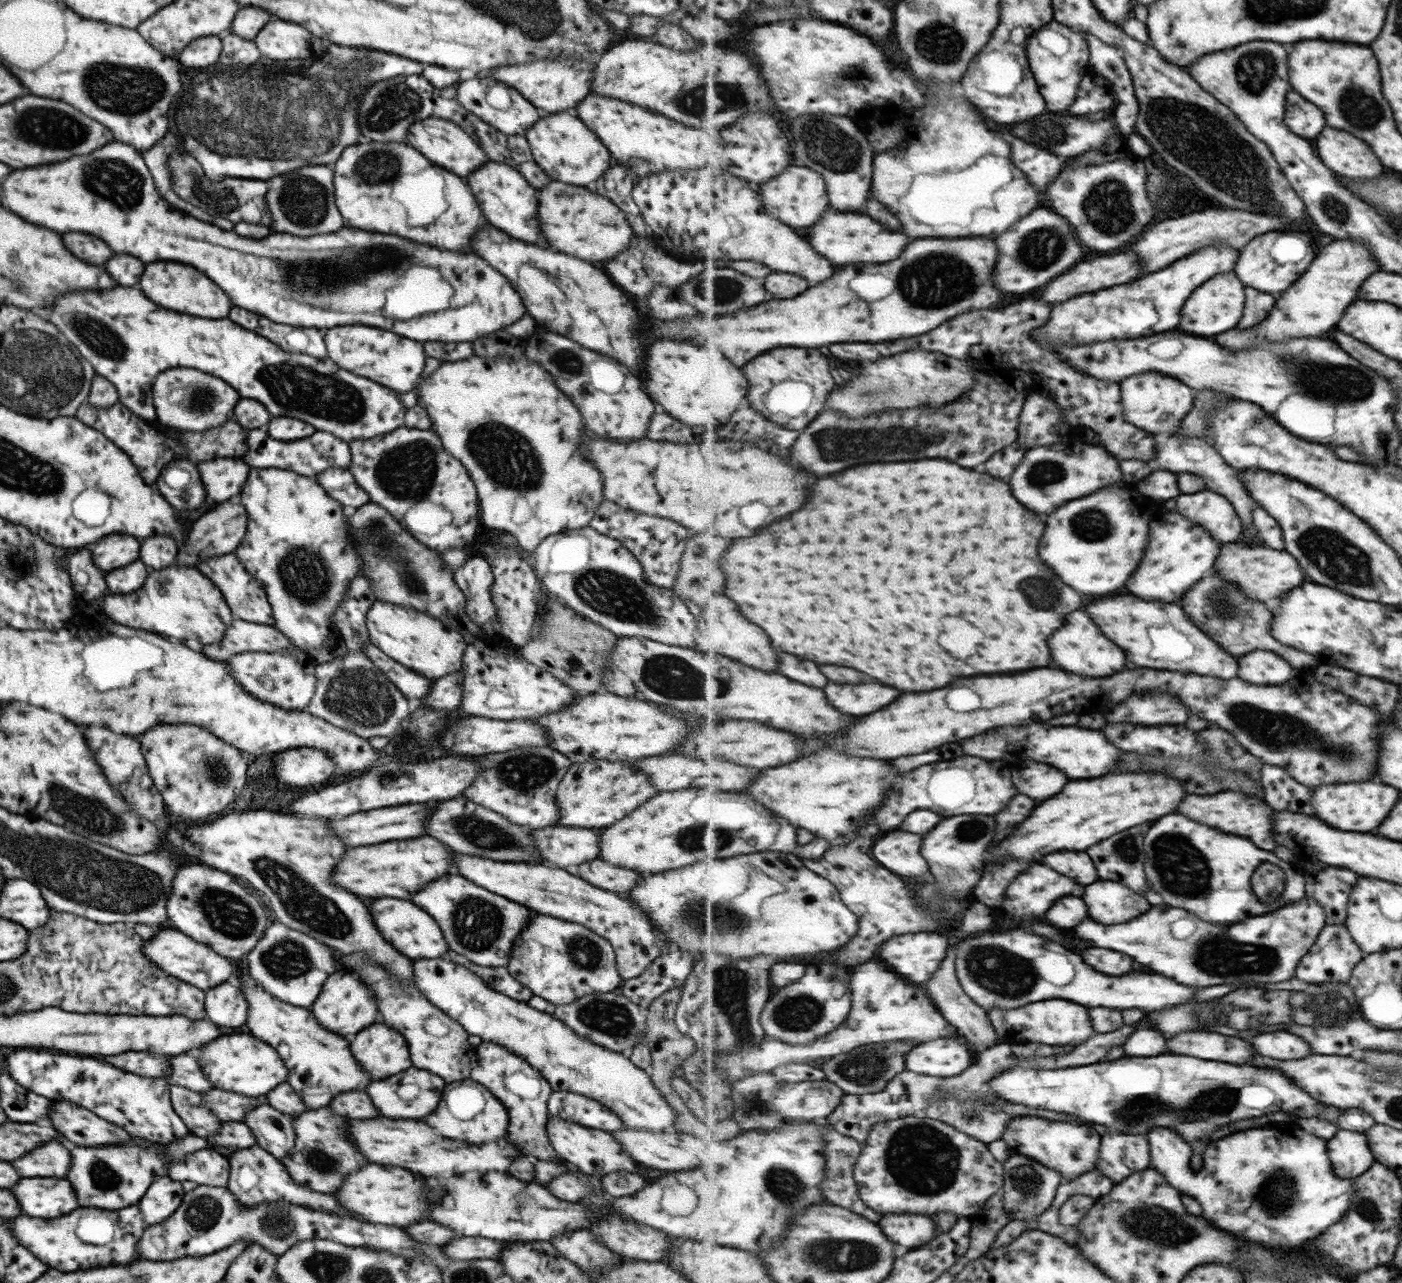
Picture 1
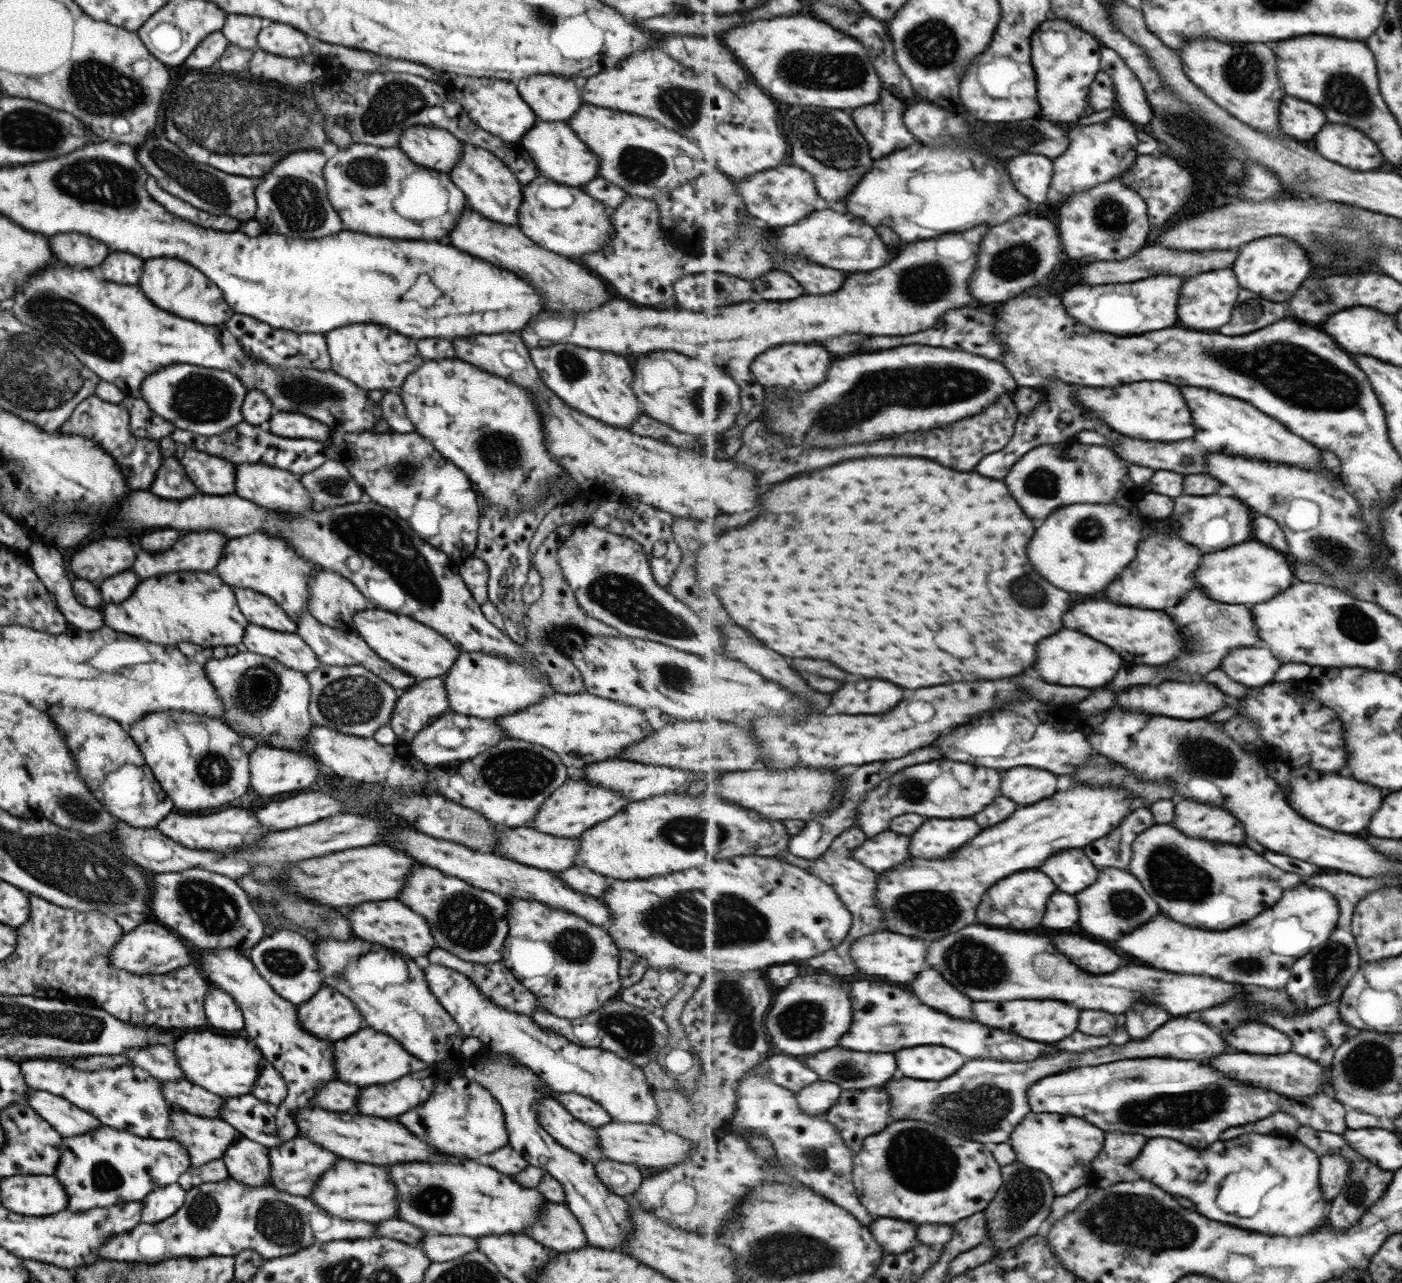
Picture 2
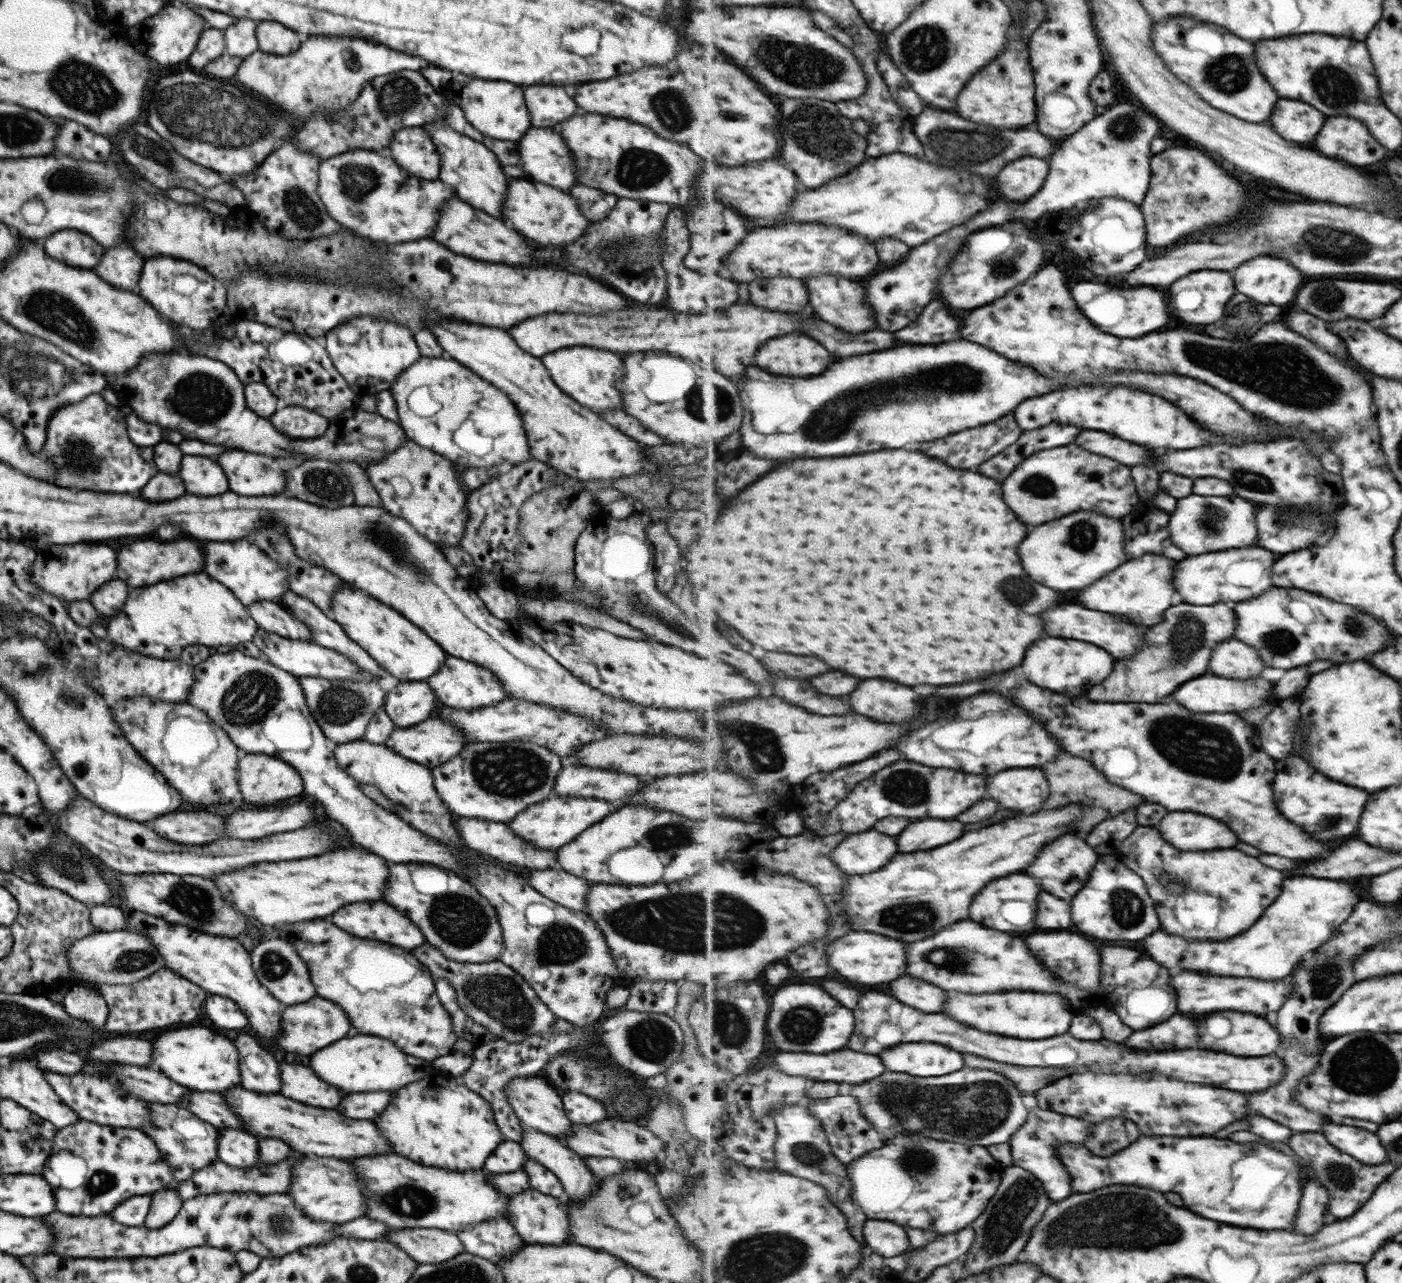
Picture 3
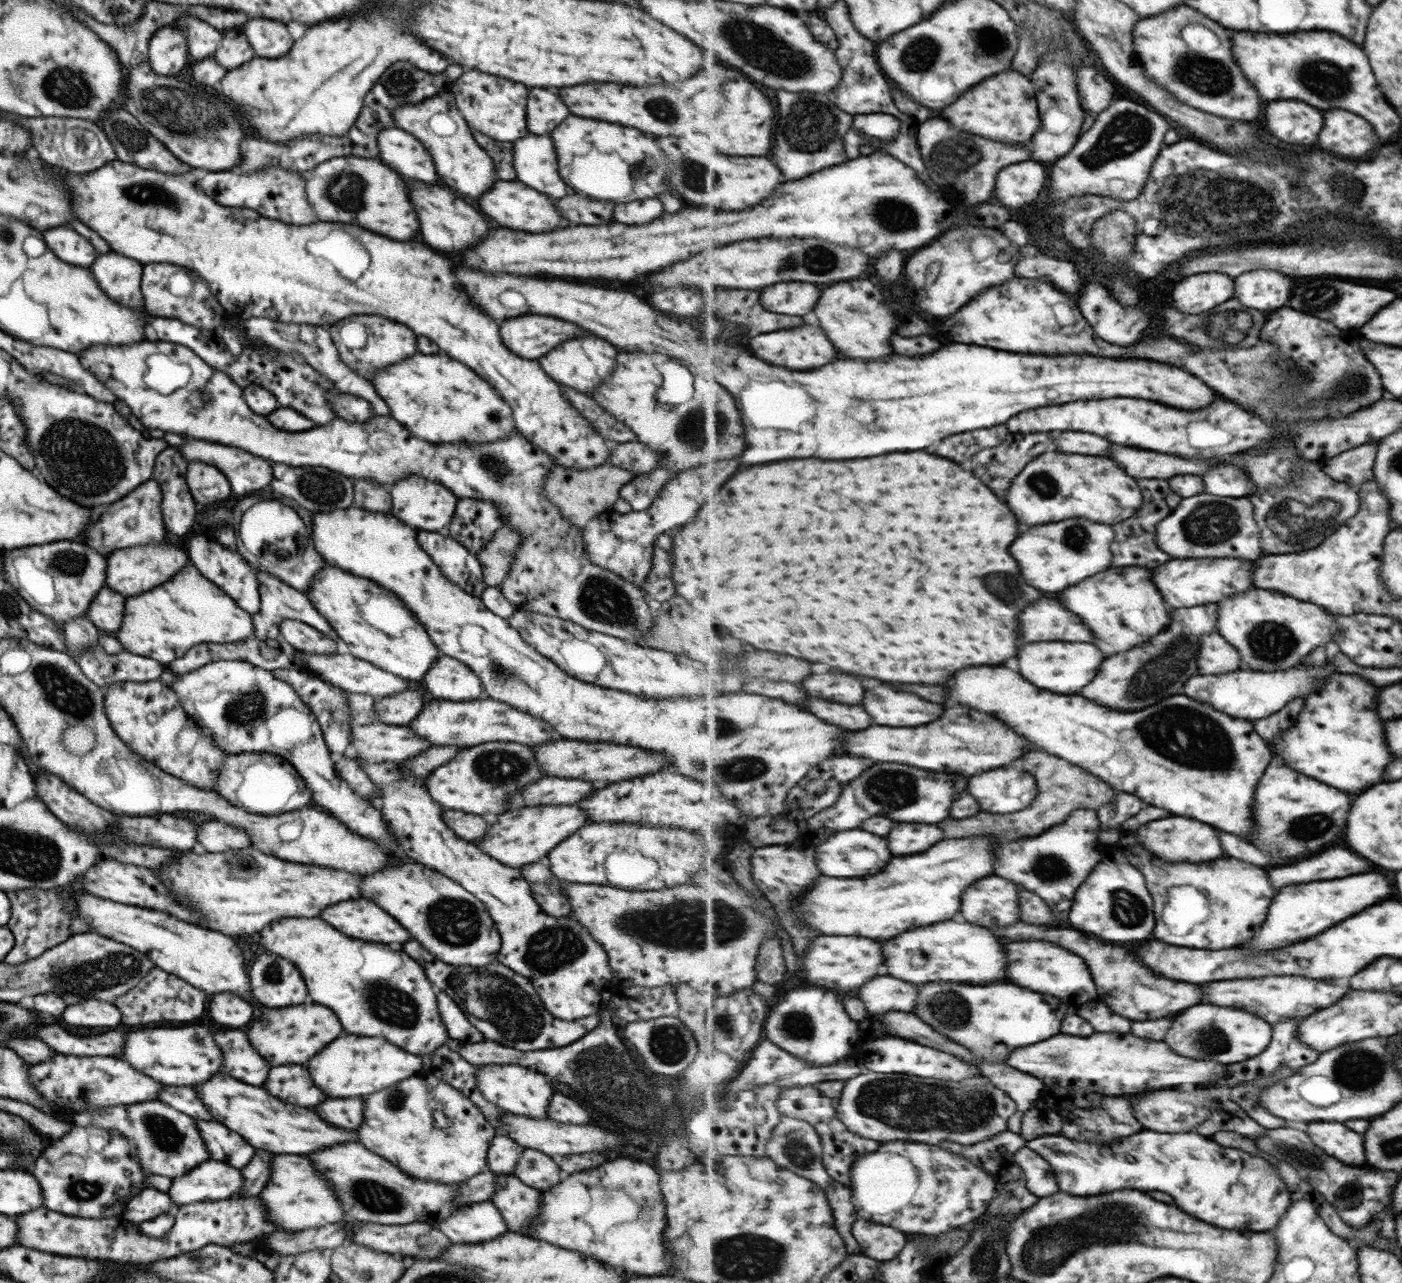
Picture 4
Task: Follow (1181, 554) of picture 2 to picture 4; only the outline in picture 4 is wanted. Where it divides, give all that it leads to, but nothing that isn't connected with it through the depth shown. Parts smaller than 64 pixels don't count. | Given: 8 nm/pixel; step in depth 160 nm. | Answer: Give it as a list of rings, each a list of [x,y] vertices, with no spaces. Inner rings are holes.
[[[1139,566],[1111,568],[1101,572],[1069,588],[1065,594],[1061,592],[1059,600],[1085,622],[1089,622],[1089,626],[1093,626],[1093,634],[1097,634],[1095,644],[1101,646],[1105,656],[1115,656],[1135,646],[1145,645],[1151,638],[1161,634],[1172,618],[1169,616],[1169,606],[1153,584],[1153,570]]]

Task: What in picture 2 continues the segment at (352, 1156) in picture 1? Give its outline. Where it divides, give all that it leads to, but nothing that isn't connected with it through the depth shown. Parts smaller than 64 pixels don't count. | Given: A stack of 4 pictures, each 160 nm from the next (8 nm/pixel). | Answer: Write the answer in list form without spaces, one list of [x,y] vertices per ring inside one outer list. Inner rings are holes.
[[[296,1134],[291,1140],[269,1149],[270,1186],[293,1196],[307,1197],[312,1192],[313,1184],[317,1182],[317,1178],[329,1166],[333,1166],[335,1160],[337,1158],[331,1152],[323,1150],[323,1148],[305,1140],[305,1138],[299,1138],[299,1134]]]

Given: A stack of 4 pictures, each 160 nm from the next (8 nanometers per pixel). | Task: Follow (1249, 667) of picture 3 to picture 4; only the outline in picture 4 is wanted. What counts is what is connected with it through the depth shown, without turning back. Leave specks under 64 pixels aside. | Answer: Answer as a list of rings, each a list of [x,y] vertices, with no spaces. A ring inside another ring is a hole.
[[[1219,632],[1205,636],[1205,646],[1200,646],[1198,674],[1223,674],[1243,666],[1240,650]]]

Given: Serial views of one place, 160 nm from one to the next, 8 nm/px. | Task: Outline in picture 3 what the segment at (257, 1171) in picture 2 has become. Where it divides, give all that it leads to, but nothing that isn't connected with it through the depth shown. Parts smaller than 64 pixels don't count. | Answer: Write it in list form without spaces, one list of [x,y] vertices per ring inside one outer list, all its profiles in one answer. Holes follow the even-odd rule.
[[[220,1128],[217,1131],[217,1160],[235,1168],[257,1166],[259,1154],[255,1137],[241,1129]]]

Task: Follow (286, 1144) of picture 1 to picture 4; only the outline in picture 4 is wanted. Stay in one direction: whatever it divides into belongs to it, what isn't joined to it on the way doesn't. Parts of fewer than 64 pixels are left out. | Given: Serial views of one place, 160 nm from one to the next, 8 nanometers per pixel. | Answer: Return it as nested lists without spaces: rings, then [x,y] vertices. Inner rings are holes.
[[[164,1085],[156,1098],[193,1119],[212,1120],[193,1087]]]

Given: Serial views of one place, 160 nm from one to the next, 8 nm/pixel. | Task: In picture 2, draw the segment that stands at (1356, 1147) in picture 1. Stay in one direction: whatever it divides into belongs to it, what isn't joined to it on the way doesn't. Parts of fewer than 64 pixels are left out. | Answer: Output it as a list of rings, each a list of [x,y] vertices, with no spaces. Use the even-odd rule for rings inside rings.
[[[1326,1154],[1320,1157],[1322,1164],[1320,1170],[1320,1186],[1325,1192],[1324,1197],[1334,1201],[1340,1195],[1340,1190],[1348,1182],[1352,1172],[1352,1162],[1344,1154]]]

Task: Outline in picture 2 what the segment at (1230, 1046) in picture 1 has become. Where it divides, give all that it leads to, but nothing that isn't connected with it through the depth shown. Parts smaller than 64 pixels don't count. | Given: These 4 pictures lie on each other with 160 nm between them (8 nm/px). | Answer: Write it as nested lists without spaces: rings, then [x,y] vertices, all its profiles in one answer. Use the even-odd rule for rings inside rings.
[[[1179,1018],[1179,1020],[1171,1020],[1165,1026],[1161,1026],[1159,1030],[1153,1032],[1153,1036],[1147,1036],[1147,1040],[1133,1040],[1125,1046],[1107,1046],[1107,1048],[1095,1048],[1085,1052],[1081,1058],[1073,1060],[1069,1064],[1067,1070],[1077,1068],[1077,1066],[1099,1066],[1105,1062],[1117,1062],[1117,1060],[1125,1060],[1125,1058],[1193,1058],[1193,1060],[1207,1060],[1213,1058],[1217,1054],[1229,1052],[1227,1042],[1207,1024],[1199,1022],[1199,1020],[1189,1020],[1189,1018]]]

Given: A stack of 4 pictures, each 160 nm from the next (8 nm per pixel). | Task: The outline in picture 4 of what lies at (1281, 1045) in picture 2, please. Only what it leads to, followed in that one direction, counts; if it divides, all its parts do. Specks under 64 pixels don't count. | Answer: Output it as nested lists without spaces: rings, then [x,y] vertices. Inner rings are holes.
[[[1213,1004],[1191,1006],[1191,1010],[1185,1010],[1179,1018],[1175,1018],[1172,1026],[1173,1030],[1169,1030],[1165,1042],[1169,1042],[1169,1046],[1173,1046],[1177,1054],[1201,1060],[1213,1058],[1215,1062],[1225,1064],[1243,1062],[1259,1056],[1261,1052],[1265,1052],[1265,1048],[1271,1044],[1273,1038],[1273,1026],[1263,1018],[1257,1018],[1255,1014],[1249,1014],[1245,1010]]]

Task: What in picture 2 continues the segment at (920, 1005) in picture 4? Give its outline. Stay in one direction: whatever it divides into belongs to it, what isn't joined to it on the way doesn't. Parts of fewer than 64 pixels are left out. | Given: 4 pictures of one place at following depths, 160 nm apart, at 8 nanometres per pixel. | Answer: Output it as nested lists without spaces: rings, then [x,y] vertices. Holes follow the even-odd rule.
[[[1021,1000],[1021,1002],[975,1002],[977,1022],[999,1030],[1013,1030],[1015,1034],[1037,1042],[1059,1042],[1077,1032],[1081,1010],[1057,1000]]]

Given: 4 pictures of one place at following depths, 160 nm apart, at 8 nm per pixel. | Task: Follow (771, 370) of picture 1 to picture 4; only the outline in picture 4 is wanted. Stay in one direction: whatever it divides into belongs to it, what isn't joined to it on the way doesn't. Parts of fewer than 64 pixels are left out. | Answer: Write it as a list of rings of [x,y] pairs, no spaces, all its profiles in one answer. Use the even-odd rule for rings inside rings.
[[[797,326],[791,330],[777,330],[771,334],[761,334],[757,338],[751,338],[751,348],[755,350],[755,356],[777,364],[777,366],[787,366],[793,370],[813,370],[813,368],[821,368],[825,364],[831,364],[837,358],[837,350],[831,344],[831,340],[827,338],[825,330],[821,326]]]

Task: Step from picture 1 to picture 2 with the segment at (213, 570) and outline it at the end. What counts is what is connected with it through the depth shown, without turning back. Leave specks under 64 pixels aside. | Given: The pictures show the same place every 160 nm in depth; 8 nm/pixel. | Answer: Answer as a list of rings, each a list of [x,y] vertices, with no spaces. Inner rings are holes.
[[[231,586],[231,588],[238,609],[248,624],[286,633],[296,632],[296,624],[282,612],[274,600],[244,586]]]

